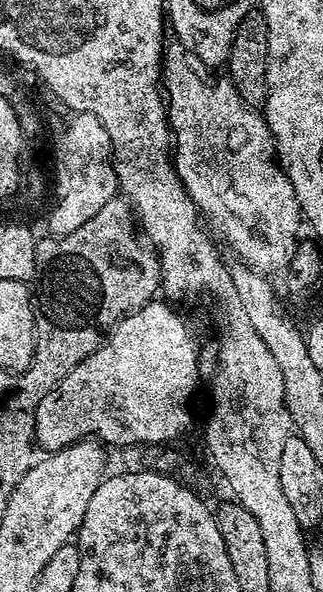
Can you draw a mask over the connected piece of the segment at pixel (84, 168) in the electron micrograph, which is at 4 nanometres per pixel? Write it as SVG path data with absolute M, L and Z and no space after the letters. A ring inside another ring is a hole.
M76 112L70 117L72 120L63 128L59 141L55 144L55 180L53 176L53 196L51 213L47 216L47 229L50 235L58 238L65 234L73 234L80 226L85 226L93 214L98 214L105 202L116 199L119 192L119 180L115 176L113 163L113 149L109 142L109 130L101 126L101 122L91 112Z

